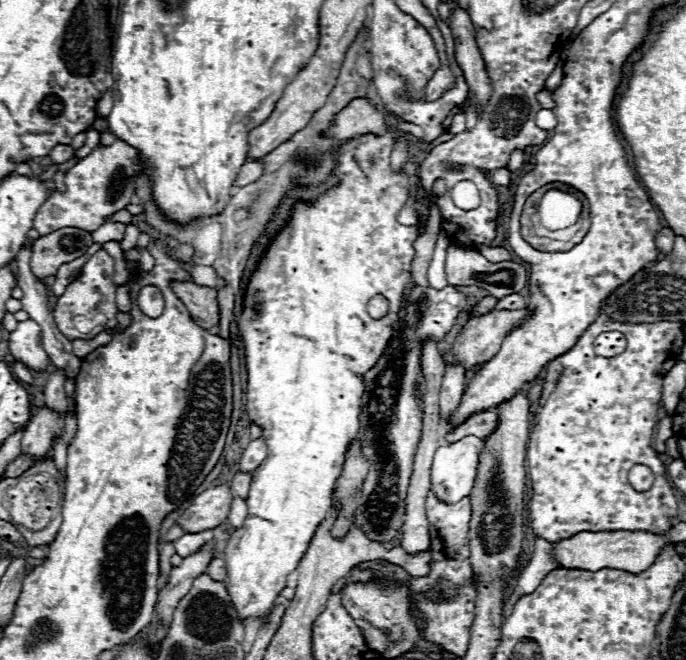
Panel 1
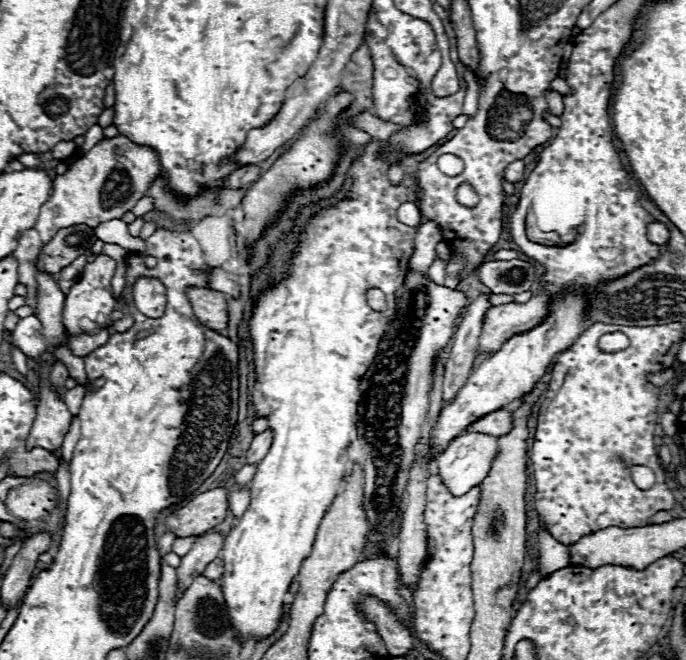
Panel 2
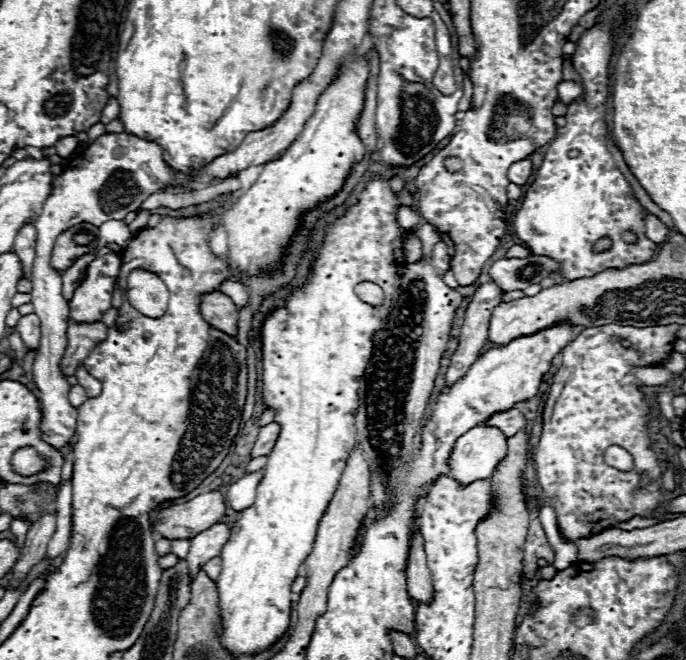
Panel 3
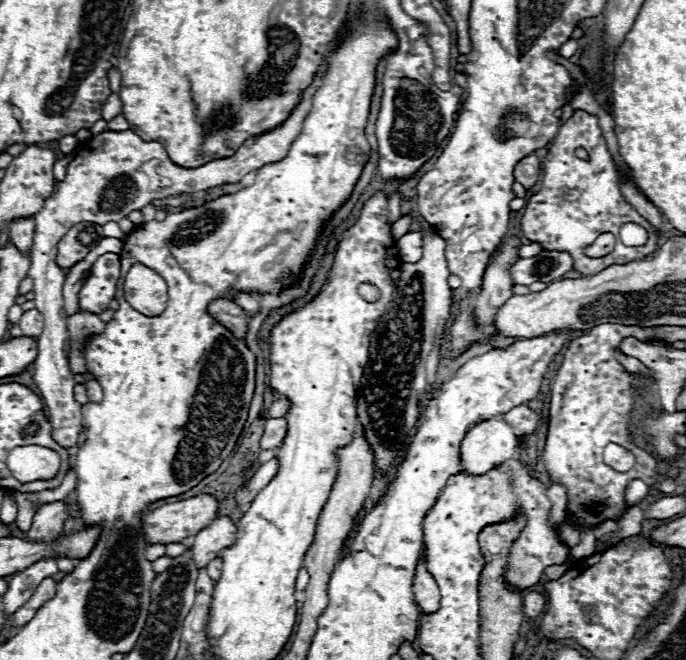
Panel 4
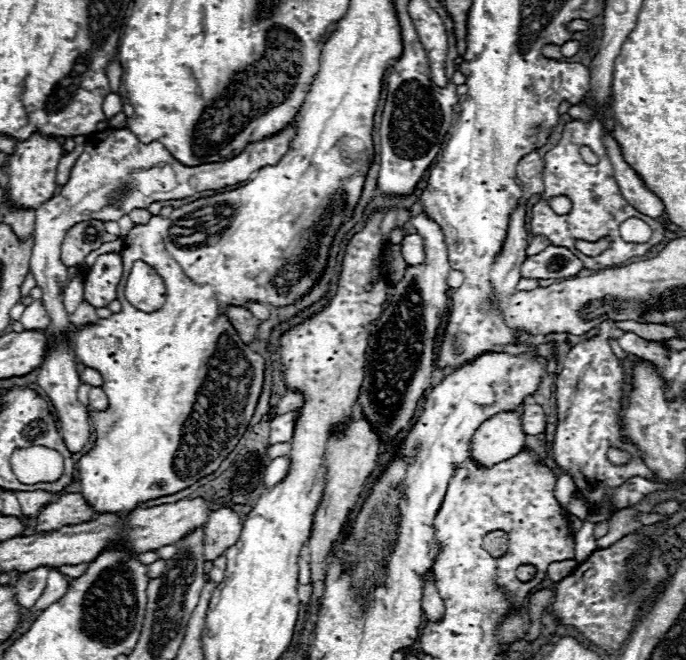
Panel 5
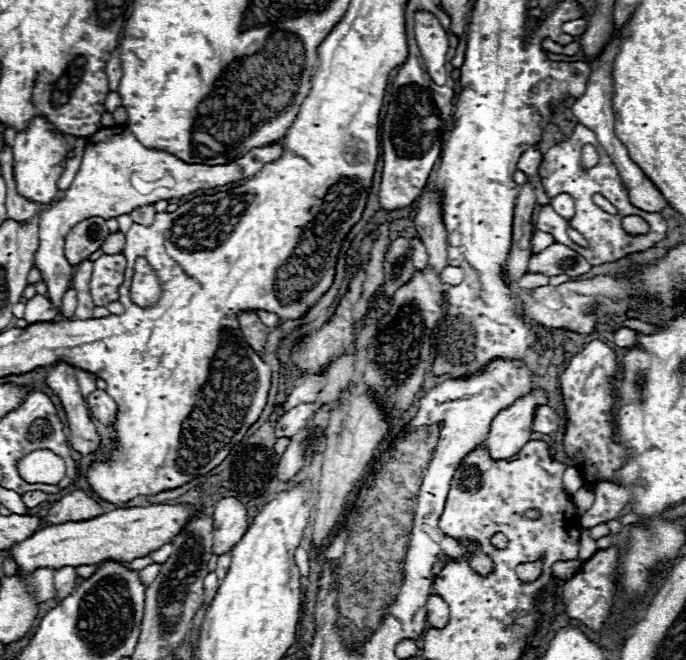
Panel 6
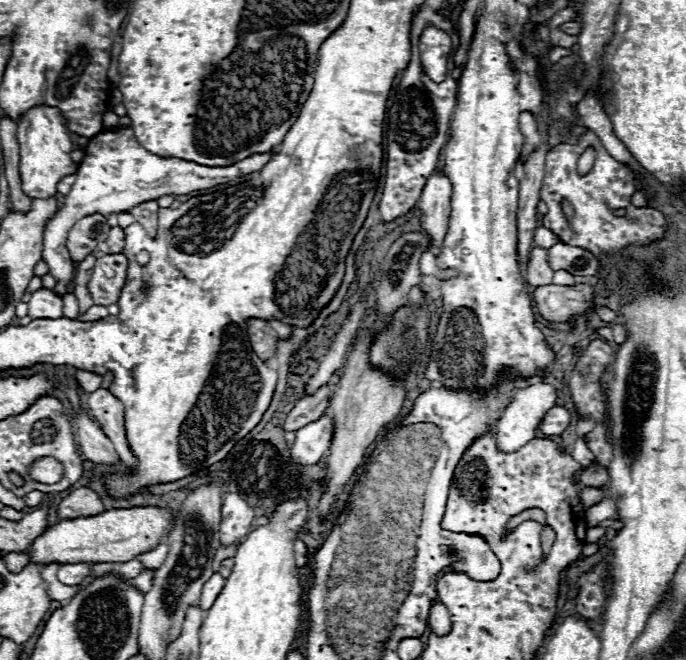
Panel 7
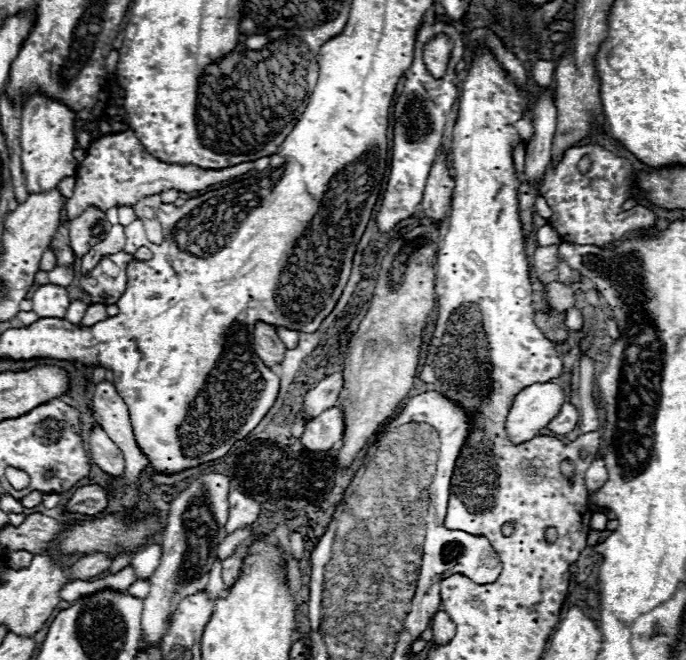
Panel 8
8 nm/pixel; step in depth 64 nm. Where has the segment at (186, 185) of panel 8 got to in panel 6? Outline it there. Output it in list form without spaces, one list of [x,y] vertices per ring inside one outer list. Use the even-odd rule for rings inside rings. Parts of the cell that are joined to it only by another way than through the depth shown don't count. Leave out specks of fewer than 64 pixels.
[[[126,126],[102,128],[100,132],[88,136],[82,164],[72,186],[64,192],[64,196],[58,202],[52,204],[50,210],[44,210],[40,214],[40,246],[36,252],[34,266],[40,268],[42,280],[48,284],[48,298],[52,300],[52,304],[60,306],[64,292],[72,284],[74,266],[68,264],[66,258],[60,258],[60,252],[64,252],[64,238],[70,232],[70,228],[82,222],[84,218],[102,216],[110,220],[120,214],[128,214],[138,206],[154,204],[158,200],[182,198],[200,188],[216,188],[234,180],[248,178],[256,174],[264,164],[278,160],[282,156],[282,148],[284,148],[284,138],[276,144],[254,148],[246,156],[230,164],[206,166],[206,164],[186,164],[168,152],[144,148]]]

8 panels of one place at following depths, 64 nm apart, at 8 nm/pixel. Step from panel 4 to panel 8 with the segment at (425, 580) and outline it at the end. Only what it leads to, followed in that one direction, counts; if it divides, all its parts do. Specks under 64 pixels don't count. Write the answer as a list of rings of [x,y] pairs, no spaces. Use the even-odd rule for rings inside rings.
[[[438,610],[434,614],[434,618],[432,618],[432,632],[434,632],[434,642],[438,642],[438,644],[446,644],[446,642],[452,640],[456,630],[454,630],[454,624],[450,622],[450,618],[446,616],[446,612]]]

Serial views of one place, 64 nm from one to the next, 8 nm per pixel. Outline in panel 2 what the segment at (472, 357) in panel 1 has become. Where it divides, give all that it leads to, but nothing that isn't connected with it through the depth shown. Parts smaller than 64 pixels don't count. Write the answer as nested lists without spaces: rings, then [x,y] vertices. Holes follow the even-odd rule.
[[[536,294],[524,304],[500,304],[492,306],[484,318],[484,330],[480,336],[478,354],[496,352],[512,336],[526,332],[546,320],[550,312],[550,294]]]

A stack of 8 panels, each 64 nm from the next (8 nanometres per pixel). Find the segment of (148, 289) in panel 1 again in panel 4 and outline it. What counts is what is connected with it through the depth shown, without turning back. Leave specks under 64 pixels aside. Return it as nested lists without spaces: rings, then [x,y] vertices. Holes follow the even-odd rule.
[[[134,264],[124,282],[124,296],[138,312],[146,316],[158,316],[164,312],[168,300],[166,282],[148,266]]]

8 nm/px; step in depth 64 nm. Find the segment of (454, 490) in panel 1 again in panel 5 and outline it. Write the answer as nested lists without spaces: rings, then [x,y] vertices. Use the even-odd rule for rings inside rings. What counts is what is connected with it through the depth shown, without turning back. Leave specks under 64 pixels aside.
[[[498,412],[494,418],[486,420],[472,438],[472,456],[484,464],[494,466],[502,460],[516,456],[526,444],[526,434],[522,428],[520,412]]]

